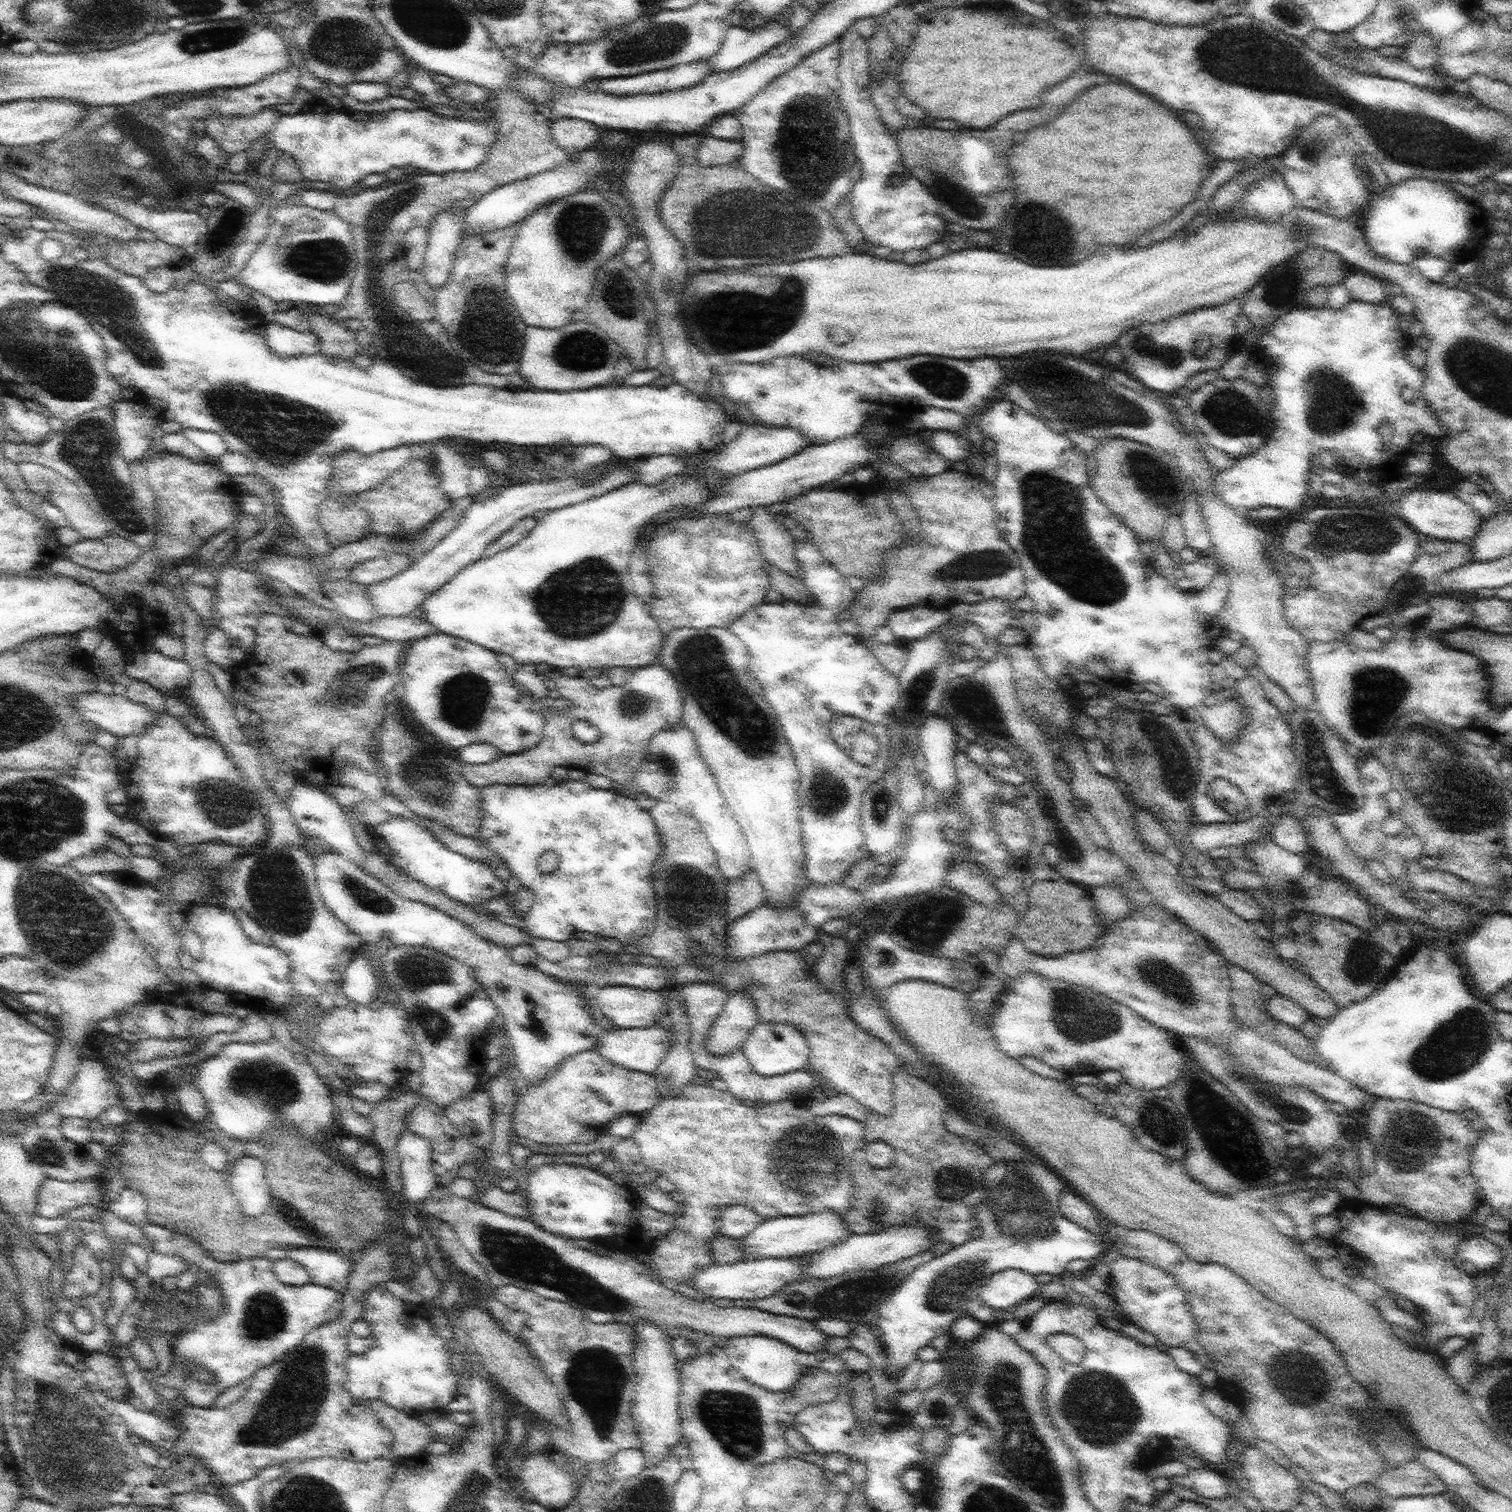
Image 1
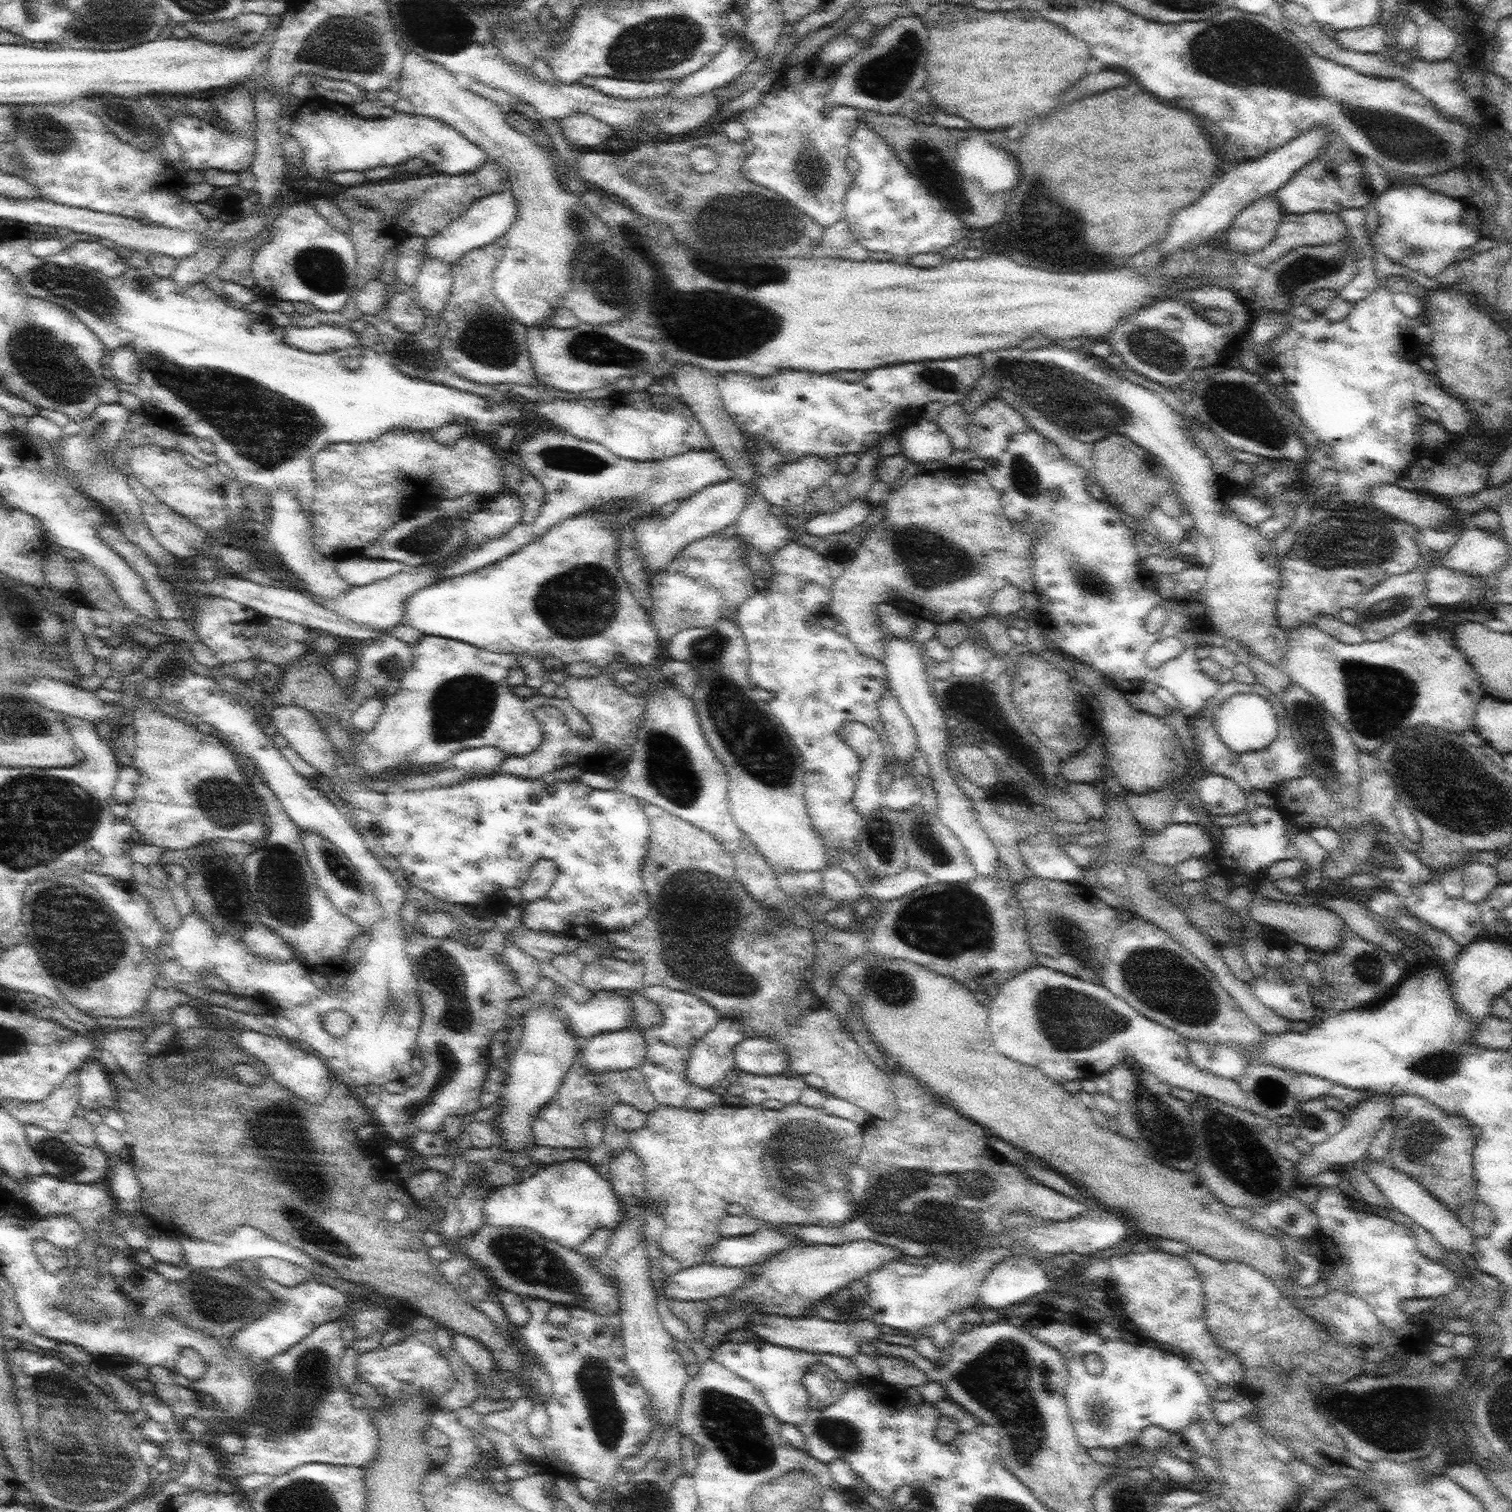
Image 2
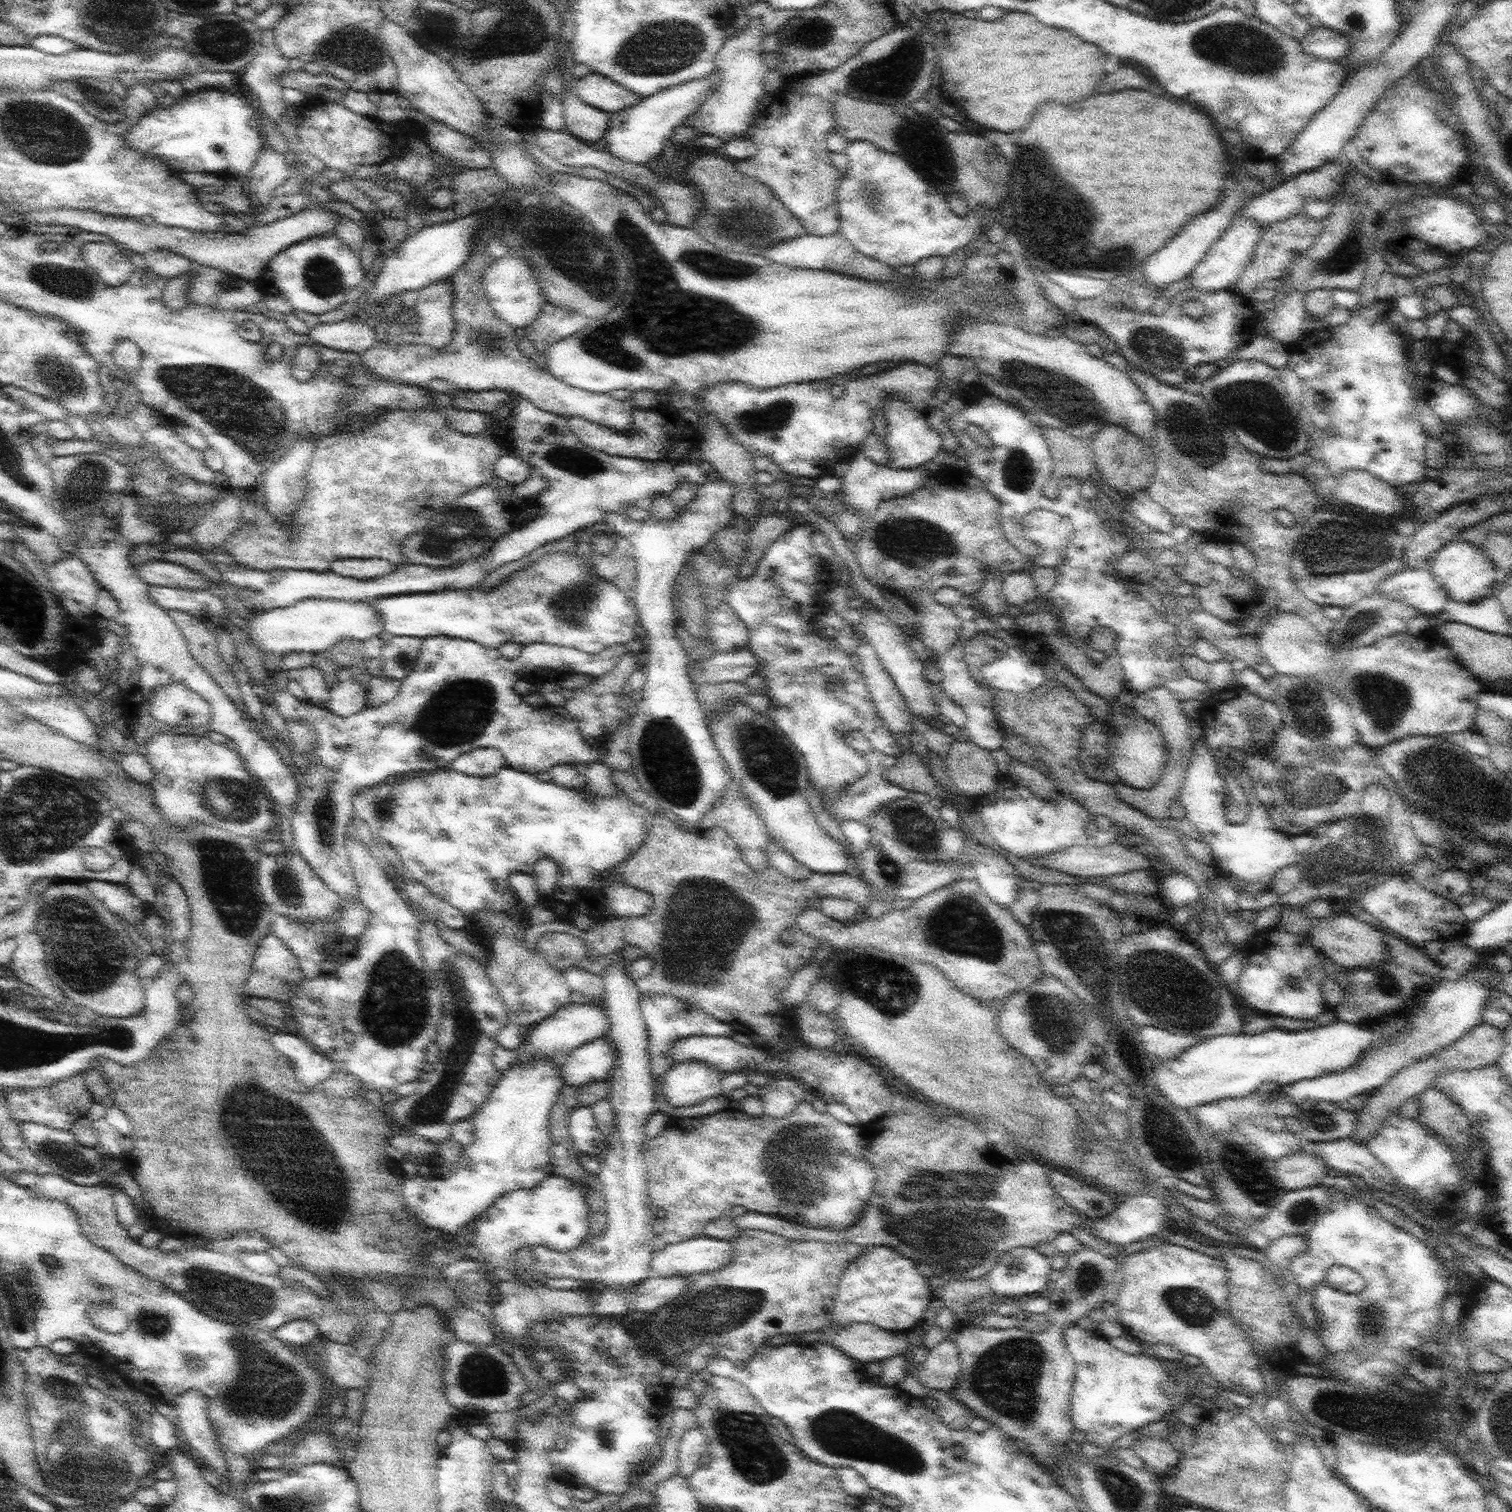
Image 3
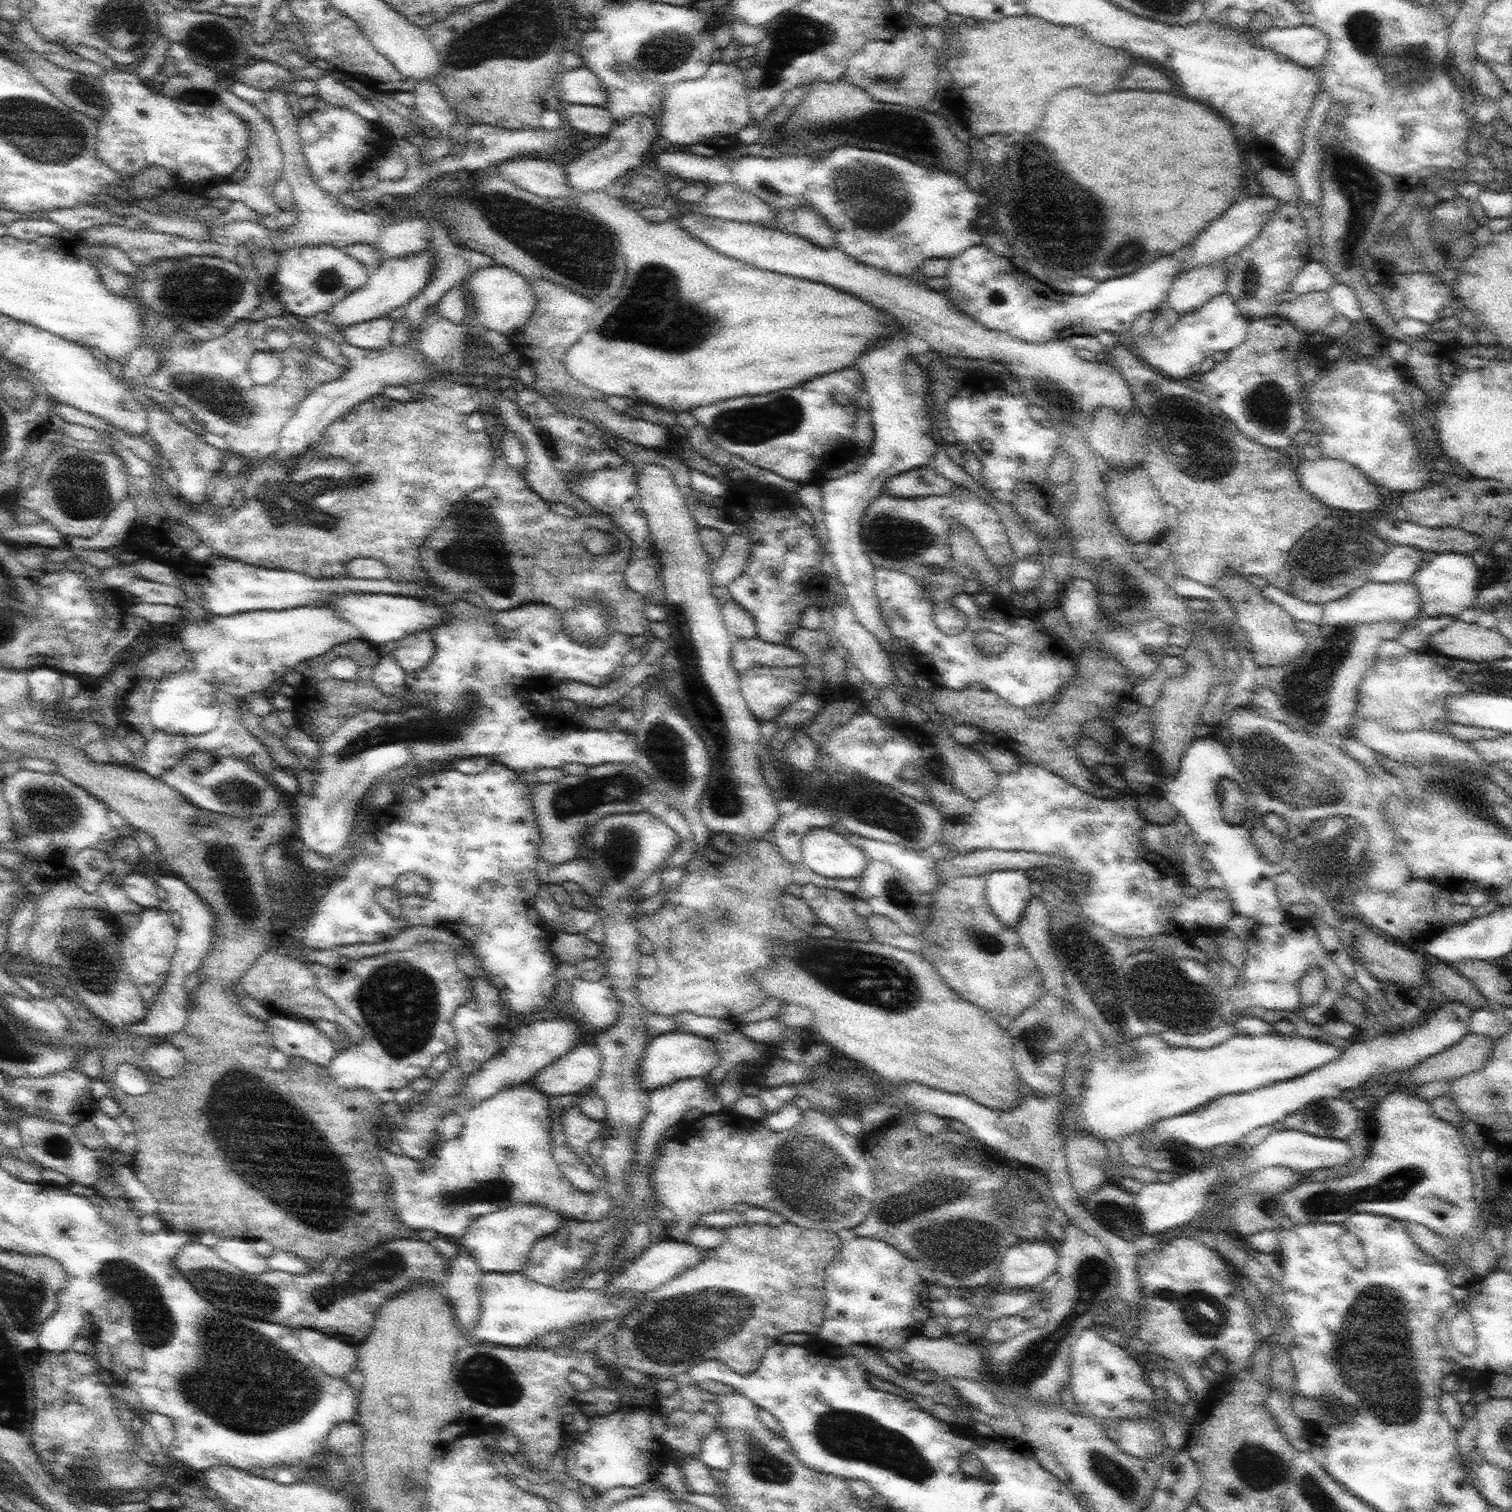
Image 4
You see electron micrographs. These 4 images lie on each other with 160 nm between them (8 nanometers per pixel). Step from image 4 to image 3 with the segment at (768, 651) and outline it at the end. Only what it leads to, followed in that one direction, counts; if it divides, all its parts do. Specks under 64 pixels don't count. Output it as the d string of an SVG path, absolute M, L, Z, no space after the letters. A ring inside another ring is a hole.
M750 647L738 651L714 653L702 664L689 662L691 682L704 687L706 685L740 682L754 675L758 668L758 659Z

